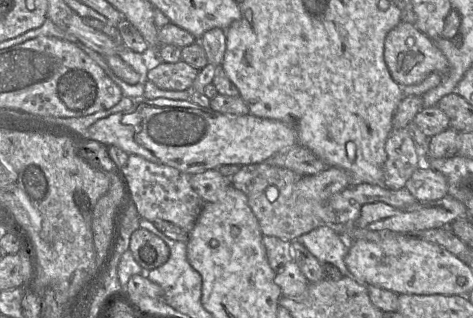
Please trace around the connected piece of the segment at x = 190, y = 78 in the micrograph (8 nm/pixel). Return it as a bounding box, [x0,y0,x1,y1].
[148,60,199,91]

